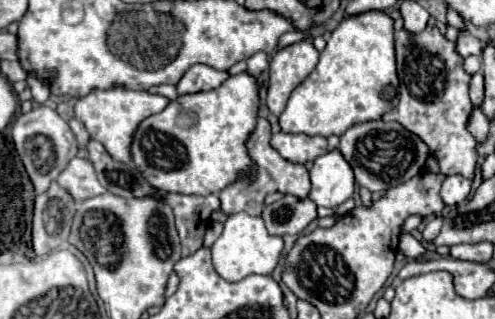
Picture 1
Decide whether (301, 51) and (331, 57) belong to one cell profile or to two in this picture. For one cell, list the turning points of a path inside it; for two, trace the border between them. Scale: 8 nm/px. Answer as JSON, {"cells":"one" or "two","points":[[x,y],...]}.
{"cells":"two","points":[[277,117],[280,117],[280,114],[284,111],[288,98],[294,91],[294,88],[302,84],[318,65],[319,53]]}

